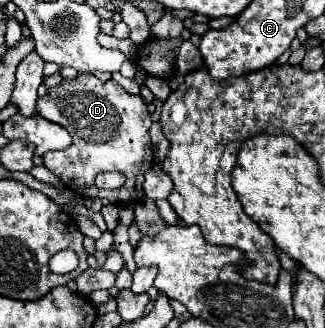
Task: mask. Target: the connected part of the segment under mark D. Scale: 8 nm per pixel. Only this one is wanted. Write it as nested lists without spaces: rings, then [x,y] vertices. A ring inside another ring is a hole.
[[[78,74],[76,80],[64,80],[60,86],[48,90],[44,98],[38,98],[38,114],[64,126],[72,134],[72,146],[44,156],[44,166],[56,174],[66,188],[78,196],[106,198],[112,204],[138,204],[146,198],[142,188],[144,172],[152,168],[154,152],[148,136],[152,118],[140,94],[128,94],[114,80],[100,82],[94,74]],[[112,170],[126,176],[124,186],[118,190],[96,188],[94,176]]]

